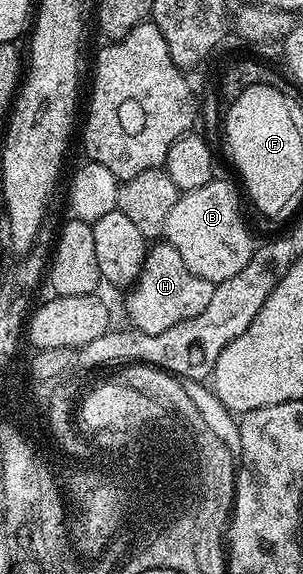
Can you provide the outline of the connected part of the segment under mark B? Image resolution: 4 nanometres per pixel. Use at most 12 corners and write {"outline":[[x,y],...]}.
{"outline":[[221,176],[186,190],[163,230],[214,284],[249,270],[253,238]]}

